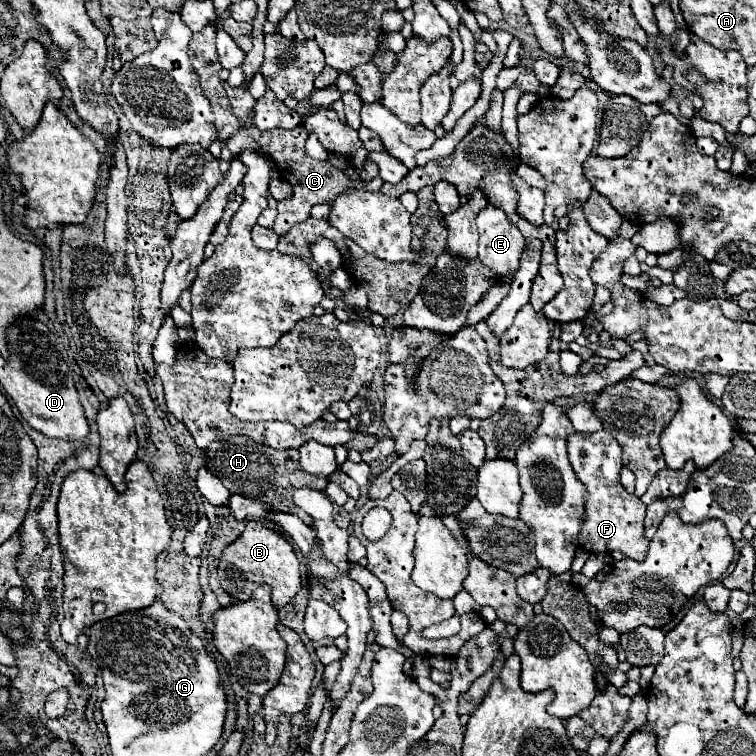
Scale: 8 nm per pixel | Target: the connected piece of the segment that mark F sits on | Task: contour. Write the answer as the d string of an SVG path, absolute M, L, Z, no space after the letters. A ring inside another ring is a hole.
M604 429L594 433L572 433L568 437L568 455L576 477L586 487L586 513L580 529L582 549L594 555L622 551L626 557L642 561L650 545L644 537L646 505L636 495L626 493L620 485L620 469L624 463L618 441Z

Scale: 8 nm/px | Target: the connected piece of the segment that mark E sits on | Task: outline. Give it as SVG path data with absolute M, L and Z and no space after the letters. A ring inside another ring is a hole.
M488 205L478 213L478 259L492 269L498 277L516 271L520 255L526 247L524 235L518 227L506 217L500 207Z

